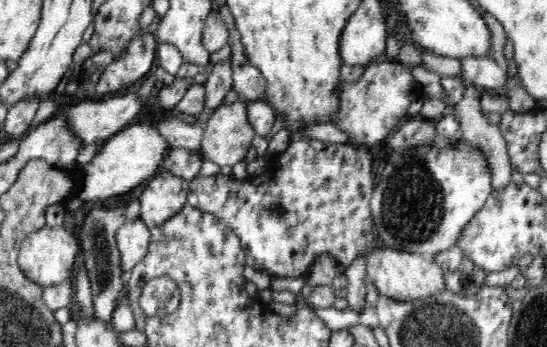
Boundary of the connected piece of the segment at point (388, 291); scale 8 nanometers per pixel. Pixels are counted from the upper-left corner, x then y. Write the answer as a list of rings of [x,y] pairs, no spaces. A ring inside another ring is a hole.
[[[375,243],[374,248],[366,255],[367,279],[382,295],[396,301],[425,299],[428,296],[439,295],[445,287],[444,274],[438,262],[425,254],[396,251],[392,247],[384,247]]]

